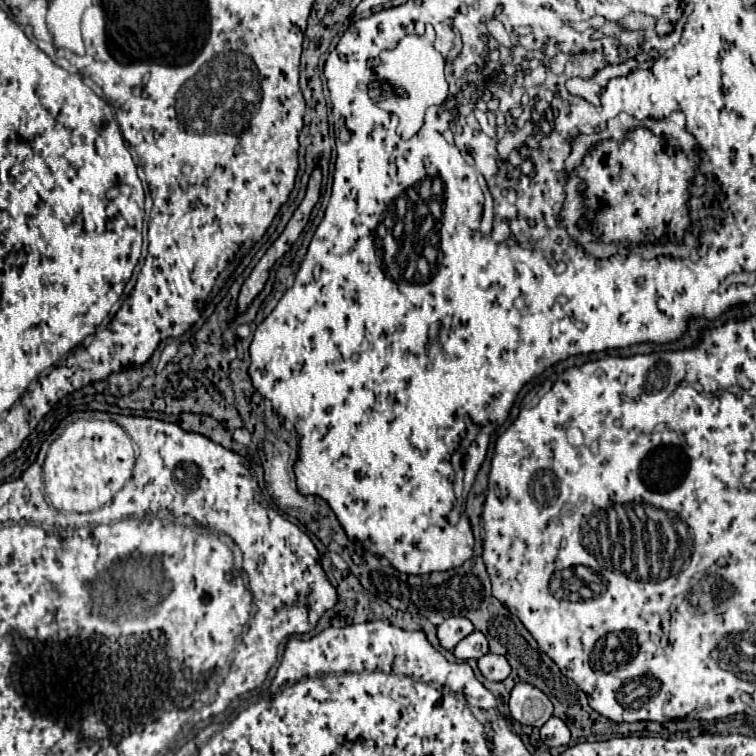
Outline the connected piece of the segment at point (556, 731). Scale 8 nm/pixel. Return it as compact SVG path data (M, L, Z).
M550 717L542 729L540 729L540 737L548 747L560 747L560 745L568 745L570 743L570 729L566 727L566 723L558 717Z

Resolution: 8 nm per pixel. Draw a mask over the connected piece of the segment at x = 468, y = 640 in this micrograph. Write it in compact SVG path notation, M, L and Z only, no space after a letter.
M474 631L470 633L468 637L464 637L456 649L454 649L454 655L460 659L460 661L466 661L466 659L480 659L482 655L488 653L488 639L480 633L480 631Z

